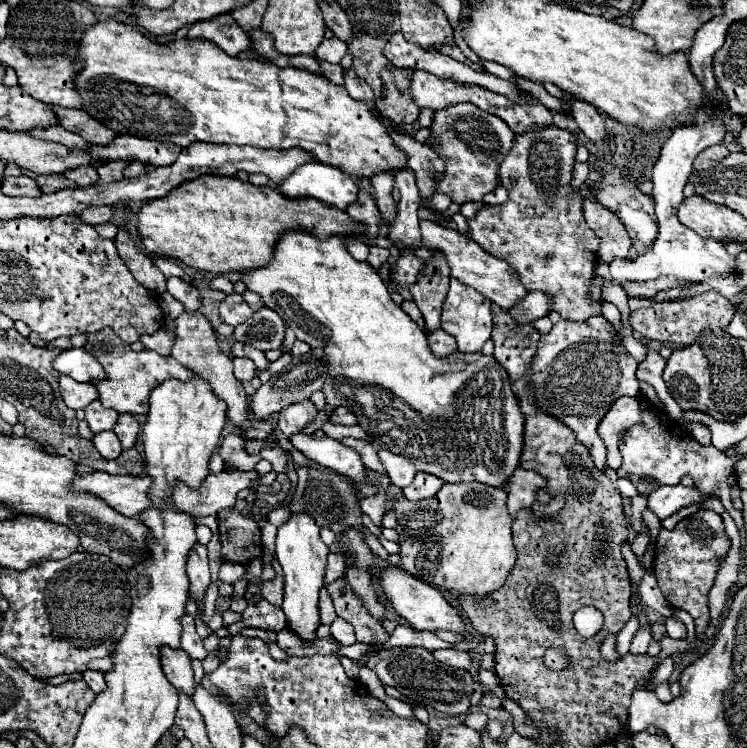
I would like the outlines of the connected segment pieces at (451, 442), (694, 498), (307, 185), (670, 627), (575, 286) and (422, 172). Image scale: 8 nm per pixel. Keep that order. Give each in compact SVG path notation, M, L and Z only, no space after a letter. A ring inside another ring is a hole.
M286 230L274 246L270 264L242 272L242 282L250 292L256 292L268 308L278 312L298 340L308 342L314 350L324 350L324 360L330 372L322 392L326 406L318 412L314 424L302 432L314 432L324 426L332 410L344 406L358 418L358 426L372 438L376 448L386 448L408 458L416 470L434 474L444 482L478 480L500 488L520 462L524 414L518 406L506 370L492 358L478 354L456 352L448 358L436 358L430 352L424 330L390 298L390 292L370 262L352 258L344 240L330 236L318 240L310 232ZM472 378L472 396L458 396Z
M682 484L678 486L662 486L658 490L654 490L650 496L646 496L648 500L648 508L660 518L668 518L672 516L676 510L692 504L692 502L700 502L702 494L696 488L684 488Z
M304 164L292 172L278 188L284 196L310 196L326 206L336 206L346 210L354 200L358 200L358 186L346 172L330 168L328 164Z
M670 616L670 618L666 618L666 634L670 636L670 638L686 638L686 626L684 626L684 622L682 620L678 620L676 616Z
M554 124L546 126L546 128L532 128L530 132L524 132L524 134L516 134L516 142L514 142L514 148L510 150L510 154L506 156L506 160L500 164L500 178L502 178L502 184L504 188L508 190L508 200L504 204L498 204L498 206L484 206L478 210L476 218L474 220L468 220L470 224L470 238L476 240L486 252L490 252L492 256L496 258L502 258L510 264L510 268L518 274L518 280L520 284L526 288L526 290L544 290L548 294L554 296L554 306L552 310L560 312L560 316L564 320L576 320L576 322L584 322L586 318L594 316L594 314L600 314L600 302L594 304L588 300L588 284L590 280L594 278L594 262L598 260L598 238L596 234L588 228L584 216L582 216L582 198L580 194L574 194L572 186L570 186L570 178L572 178L572 168L574 168L574 156L576 156L576 134L570 132L570 130L564 130L564 128L558 128Z
M396 126L390 132L394 144L406 152L408 156L408 168L416 172L416 184L420 188L420 196L426 198L434 194L434 180L444 174L444 162L440 156L428 146L418 142L414 136L410 136L402 126Z

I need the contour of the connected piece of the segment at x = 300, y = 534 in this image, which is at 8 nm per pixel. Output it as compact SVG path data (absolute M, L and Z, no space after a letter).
M306 512L292 514L276 534L276 558L284 572L284 604L282 610L288 618L288 628L304 640L314 640L314 632L320 624L318 616L318 590L324 586L328 546L320 538L320 528Z

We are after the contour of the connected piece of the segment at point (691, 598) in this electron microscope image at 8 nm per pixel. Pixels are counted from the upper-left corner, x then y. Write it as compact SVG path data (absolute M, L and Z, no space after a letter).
M698 510L696 514L684 518L674 530L660 530L654 552L652 574L658 580L660 590L674 608L684 608L690 612L696 624L696 636L702 638L708 626L708 592L714 584L718 566L730 548L730 540L724 532L722 516L712 510Z

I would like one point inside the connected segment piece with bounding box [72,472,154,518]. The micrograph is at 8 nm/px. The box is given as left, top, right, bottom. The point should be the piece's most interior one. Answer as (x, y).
(129, 495)

